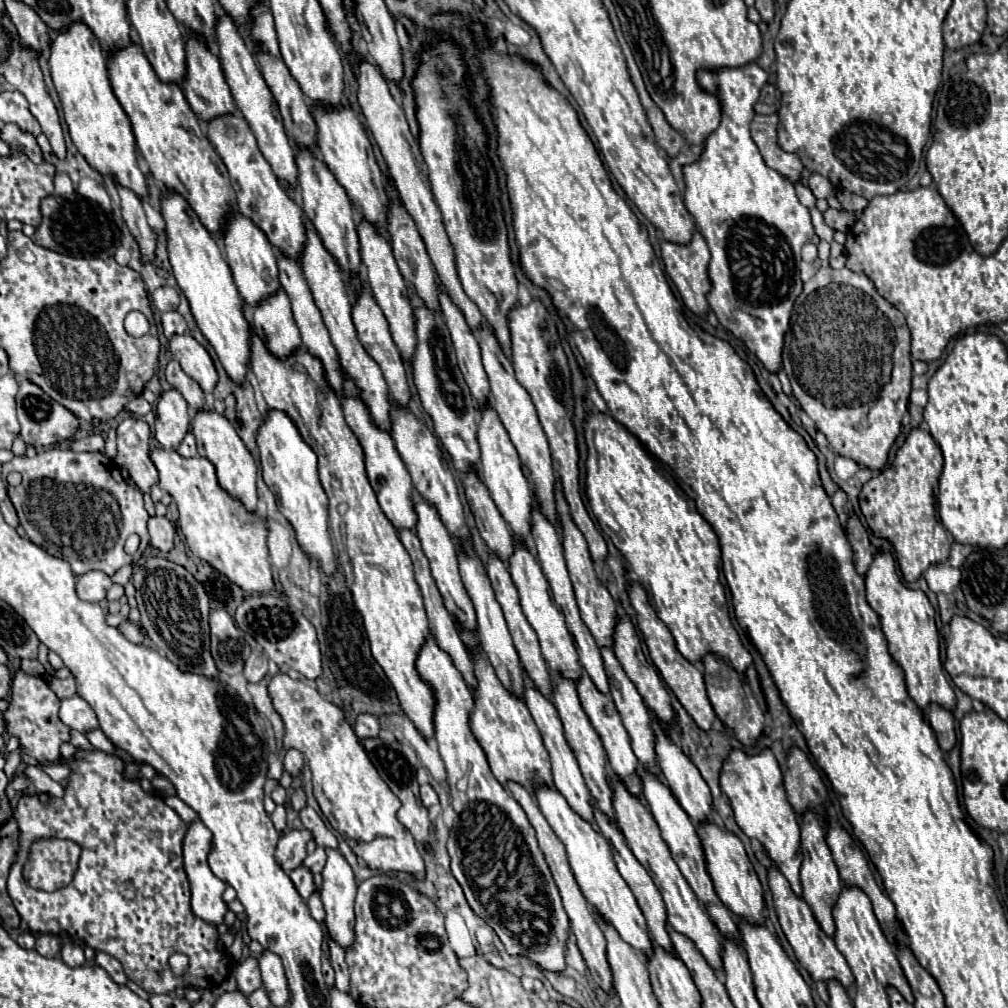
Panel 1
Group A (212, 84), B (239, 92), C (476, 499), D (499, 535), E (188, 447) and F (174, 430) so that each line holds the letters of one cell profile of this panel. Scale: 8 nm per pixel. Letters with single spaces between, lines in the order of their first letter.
A
B
C D
E
F

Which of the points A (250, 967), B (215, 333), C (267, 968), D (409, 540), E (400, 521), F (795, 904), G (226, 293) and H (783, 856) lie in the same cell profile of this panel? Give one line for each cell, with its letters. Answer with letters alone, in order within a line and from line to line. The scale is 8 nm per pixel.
A
B G
C
D
E
F
H

